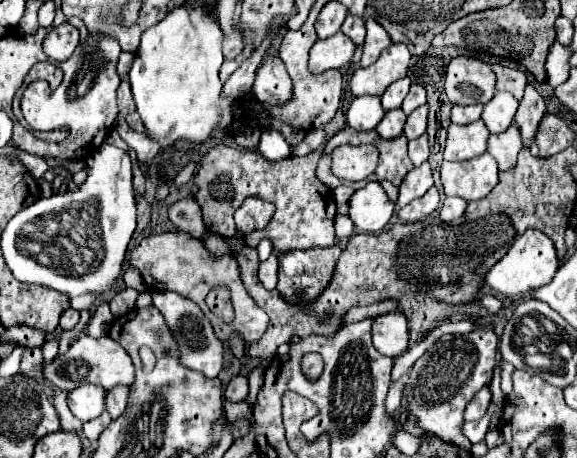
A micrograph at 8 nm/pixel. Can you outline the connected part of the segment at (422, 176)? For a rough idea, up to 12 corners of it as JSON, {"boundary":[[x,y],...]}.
{"boundary":[[427,162],[413,168],[399,186],[397,208],[433,186]]}

